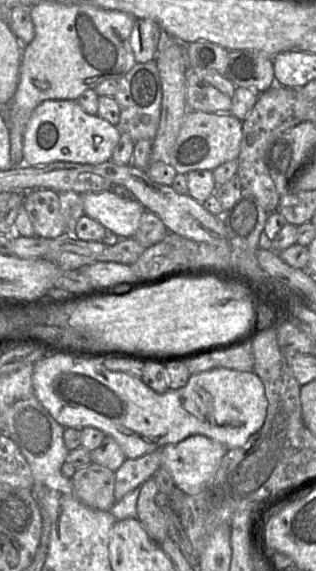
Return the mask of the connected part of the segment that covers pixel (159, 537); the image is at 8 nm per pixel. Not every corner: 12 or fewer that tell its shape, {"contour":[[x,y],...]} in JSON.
{"contour":[[153,477],[141,485],[137,519],[160,544],[168,537]]}

